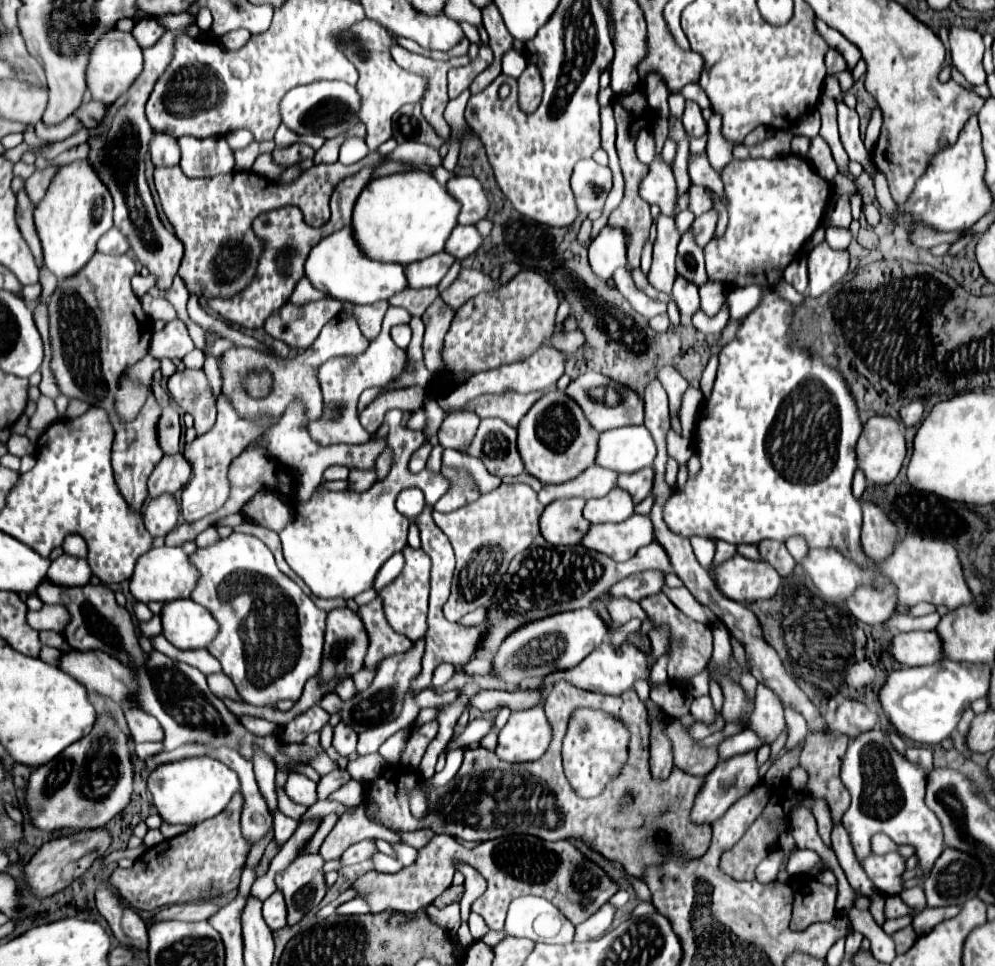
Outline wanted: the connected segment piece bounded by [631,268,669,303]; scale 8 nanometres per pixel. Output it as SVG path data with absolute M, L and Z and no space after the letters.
M640 268L634 269L631 275L635 286L647 296L655 300L665 301L665 303L669 301L669 295L665 295L665 293L657 293L656 289L651 289L651 287L649 287L647 278L644 276Z

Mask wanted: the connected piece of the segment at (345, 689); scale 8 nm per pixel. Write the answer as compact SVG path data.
M349 677L349 679L345 679L343 683L339 683L337 685L337 689L335 689L335 693L341 697L341 699L351 699L353 695L355 695L355 687L353 687L353 679Z

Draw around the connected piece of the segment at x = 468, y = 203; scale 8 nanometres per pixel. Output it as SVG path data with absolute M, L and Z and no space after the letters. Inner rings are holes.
M451 177L445 189L461 205L457 215L459 225L473 225L475 221L485 219L489 211L489 197L475 177Z

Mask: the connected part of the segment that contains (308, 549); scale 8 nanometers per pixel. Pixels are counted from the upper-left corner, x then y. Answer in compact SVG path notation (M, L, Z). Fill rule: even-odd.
M391 409L383 417L383 425L389 425L389 447L395 453L395 463L391 467L391 473L383 481L375 483L371 489L367 489L363 493L357 493L357 491L327 491L323 487L317 487L313 497L307 503L295 507L293 521L289 521L283 531L279 531L285 561L307 583L307 587L311 589L311 593L315 597L353 599L357 593L371 589L373 579L375 579L377 571L381 569L381 565L393 553L401 551L401 547L405 547L410 520L400 514L395 507L395 497L401 489L405 489L405 487L423 489L425 499L429 499L431 505L435 505L437 499L447 491L449 483L443 475L437 475L437 473L431 473L431 471L421 471L417 475L409 473L405 451L399 451L399 439L407 439L407 433L413 433L413 431L407 429L407 427L401 427L401 417L403 417L403 413L399 409Z

